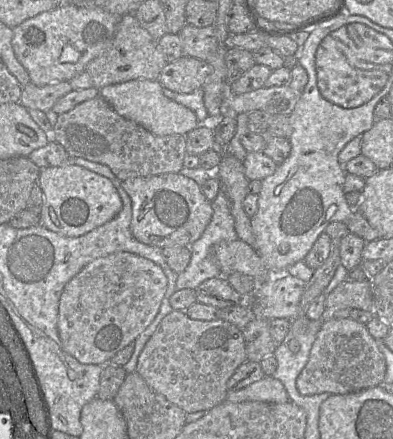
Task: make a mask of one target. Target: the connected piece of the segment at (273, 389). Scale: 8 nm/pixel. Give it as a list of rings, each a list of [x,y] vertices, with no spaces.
[[[265,376],[241,390],[230,391],[227,394],[226,401],[231,403],[248,401],[286,403],[290,400],[284,385],[279,380],[272,376]]]

